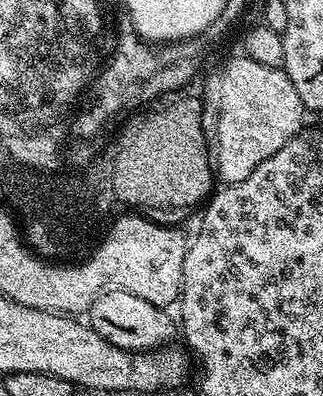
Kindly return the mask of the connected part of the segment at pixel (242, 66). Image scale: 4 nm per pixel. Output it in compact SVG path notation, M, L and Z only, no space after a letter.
M243 56L230 59L221 70L204 78L202 101L201 122L208 154L214 163L215 177L224 184L246 180L262 160L270 160L270 156L274 156L274 152L278 152L278 148L282 148L282 144L289 142L305 125L304 105L287 72L283 68L266 68L266 64L258 64Z

